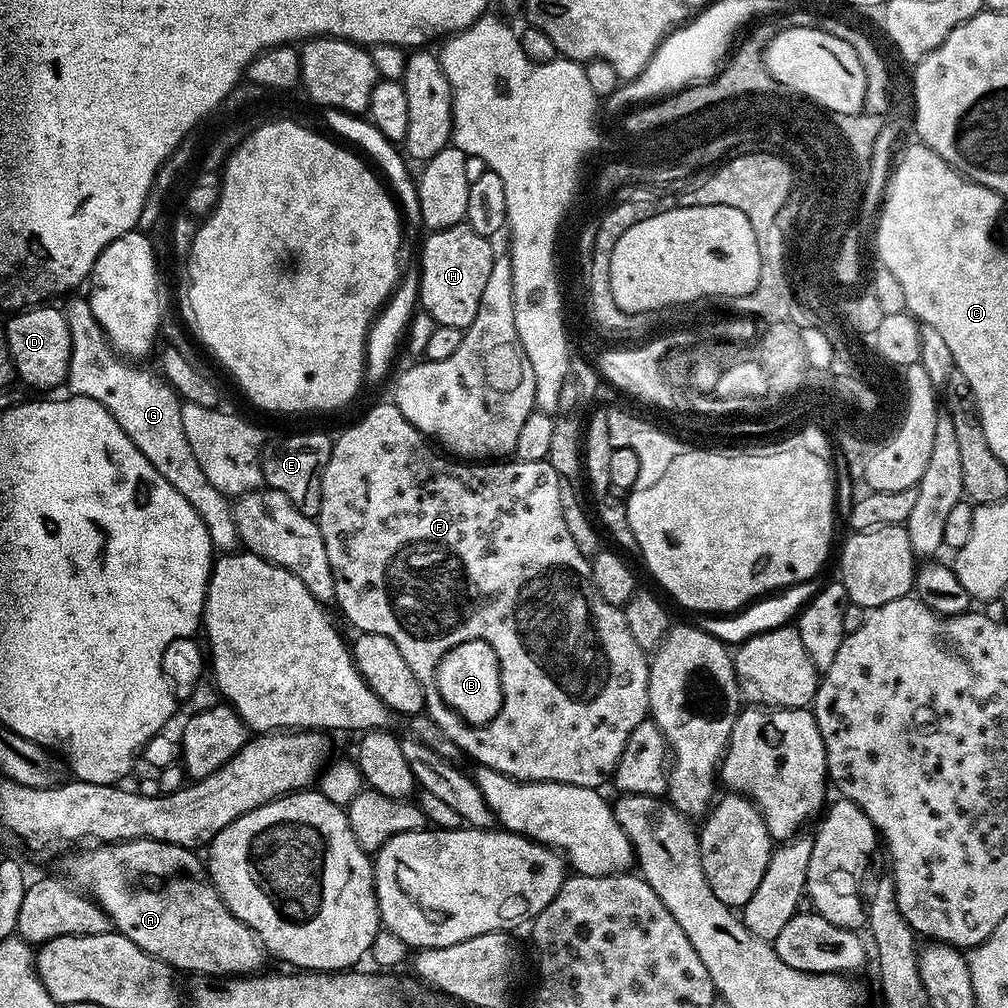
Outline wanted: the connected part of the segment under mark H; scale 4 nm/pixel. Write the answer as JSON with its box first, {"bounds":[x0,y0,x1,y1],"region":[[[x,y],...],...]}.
{"bounds":[418,222,497,328],"region":[[[466,222],[443,228],[437,232],[429,231],[427,235],[428,237],[424,240],[424,253],[421,254],[420,262],[418,262],[419,307],[430,313],[437,324],[468,328],[470,322],[474,322],[474,314],[478,314],[478,302],[482,302],[482,290],[486,290],[486,281],[490,278],[490,266],[497,258],[497,253],[492,252],[493,241],[475,232]]]}

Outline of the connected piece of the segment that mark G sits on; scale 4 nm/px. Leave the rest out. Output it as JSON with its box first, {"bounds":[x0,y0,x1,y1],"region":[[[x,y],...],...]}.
{"bounds":[63,298,239,552],"region":[[[87,298],[72,300],[63,309],[66,322],[70,326],[70,370],[66,381],[67,391],[74,396],[90,398],[102,406],[126,430],[130,442],[142,450],[152,466],[192,506],[206,524],[213,547],[220,552],[233,551],[239,545],[237,526],[229,497],[210,485],[210,480],[198,465],[190,442],[186,439],[186,429],[182,427],[182,400],[175,389],[159,371],[151,372],[140,362],[125,358],[112,347],[106,338],[94,310],[90,310]]]}

